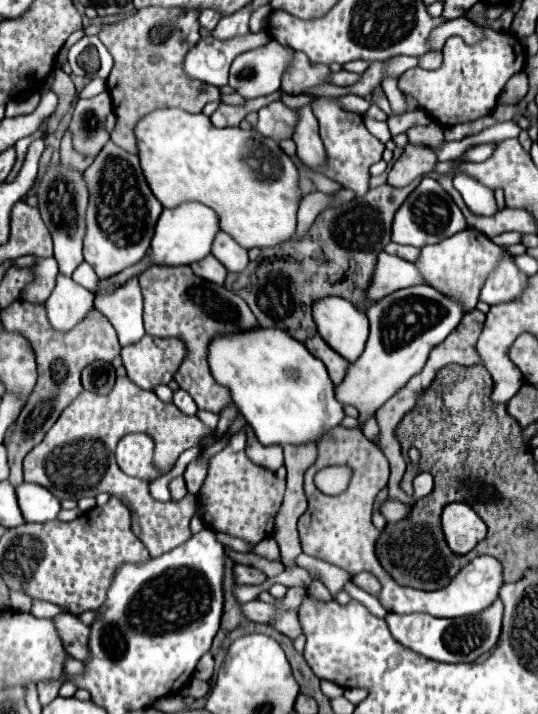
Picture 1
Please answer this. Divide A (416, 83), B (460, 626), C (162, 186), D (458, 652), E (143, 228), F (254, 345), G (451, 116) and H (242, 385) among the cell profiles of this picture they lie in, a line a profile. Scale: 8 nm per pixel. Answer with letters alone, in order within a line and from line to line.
A G
B D
C
E
F H

